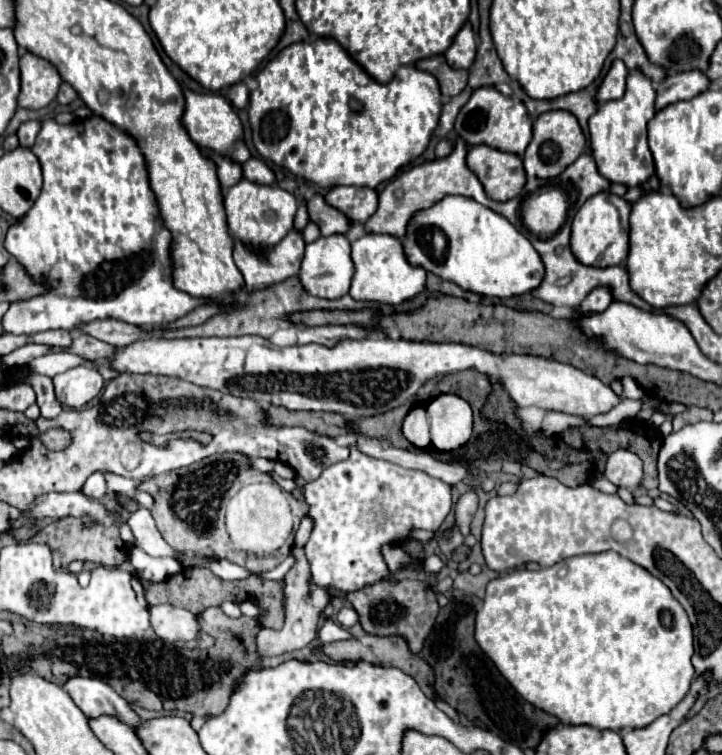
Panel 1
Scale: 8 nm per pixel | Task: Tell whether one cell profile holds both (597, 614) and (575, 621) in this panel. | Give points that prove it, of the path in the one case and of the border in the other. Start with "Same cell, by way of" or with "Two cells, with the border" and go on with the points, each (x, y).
Same cell, by way of (588, 622)

